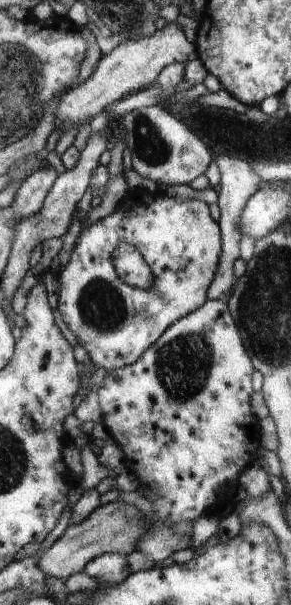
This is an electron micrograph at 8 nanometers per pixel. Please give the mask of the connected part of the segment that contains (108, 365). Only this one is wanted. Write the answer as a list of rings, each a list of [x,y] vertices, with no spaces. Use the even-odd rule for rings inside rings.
[[[157,192],[151,206],[128,196],[112,214],[91,225],[86,223],[84,213],[77,213],[83,229],[75,241],[66,268],[56,276],[60,284],[57,308],[64,323],[76,336],[77,343],[88,350],[97,369],[117,370],[136,363],[181,317],[188,316],[206,303],[206,289],[212,287],[216,267],[219,267],[218,257],[221,257],[224,248],[221,229],[218,229],[218,223],[212,221],[209,209],[209,204],[200,203],[200,200],[176,203],[172,197]],[[122,241],[133,243],[148,260],[155,279],[150,289],[130,286],[114,271],[112,251]]]

